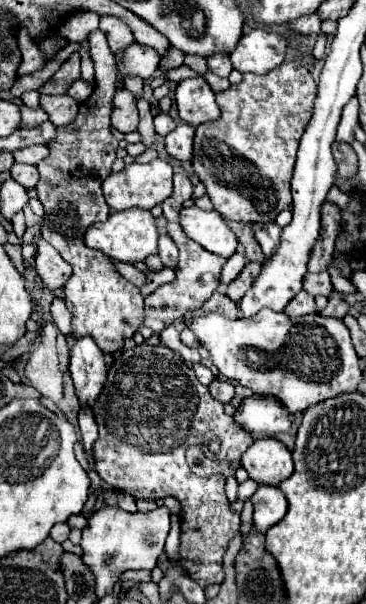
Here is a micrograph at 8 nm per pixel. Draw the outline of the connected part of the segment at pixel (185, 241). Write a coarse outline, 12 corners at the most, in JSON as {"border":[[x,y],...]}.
{"border":[[175,174],[163,206],[179,248],[175,280],[145,298],[145,324],[161,334],[217,290],[225,258],[185,236],[179,210],[193,184]]}

